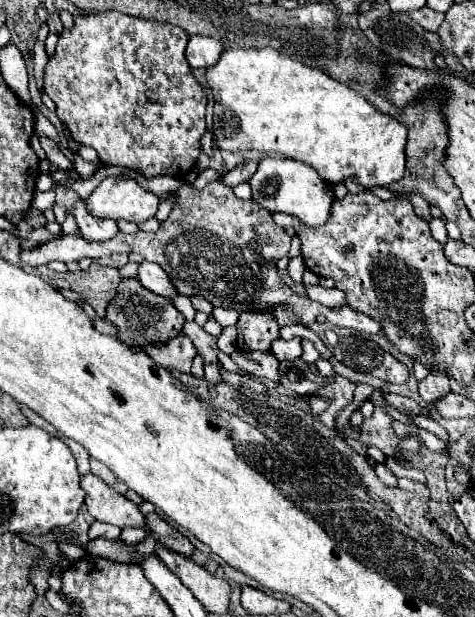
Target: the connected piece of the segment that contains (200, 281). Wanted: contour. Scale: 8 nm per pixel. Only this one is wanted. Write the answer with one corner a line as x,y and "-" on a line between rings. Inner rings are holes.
217,180
207,184
201,192
191,190
189,184
183,184
175,192
175,196
177,206
171,210
169,218
161,222
161,228
155,234
137,232
127,236
119,232
107,242
87,242
79,232
61,234
59,238
39,246
39,250
23,250
21,260
29,266
41,266
51,260
61,260
67,264
79,262
81,258
103,258
115,252
135,254
147,262
159,264
173,280
179,294
201,296
213,306
255,312
289,304
289,308
305,326
309,326
319,314
323,314
333,326
343,326
369,334
383,334
383,328
379,328
377,320
359,310
353,310
351,306
327,308
319,302
309,300
307,296
293,294
287,286
281,284
275,262
287,256
291,238
257,202
235,198
233,190

